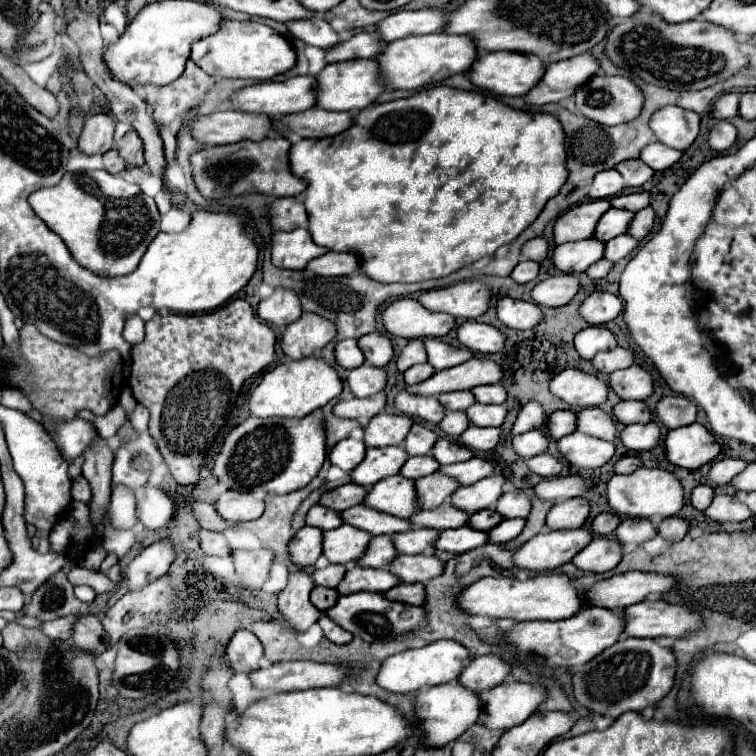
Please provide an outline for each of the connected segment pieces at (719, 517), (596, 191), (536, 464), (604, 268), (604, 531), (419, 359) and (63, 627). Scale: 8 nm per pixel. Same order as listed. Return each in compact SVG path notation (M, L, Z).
M715 496L711 506L705 510L705 516L709 516L713 522L743 522L753 514L733 496Z
M611 168L611 170L603 170L603 172L595 174L593 184L589 186L587 196L593 198L593 200L597 200L597 198L609 198L609 196L619 194L623 188L625 188L625 182L623 182L621 174Z
M547 452L529 458L529 460L527 460L527 466L529 466L531 472L535 472L535 474L539 474L539 476L543 476L543 478L559 476L559 474L561 474L561 468L563 468L563 464L561 464L557 458L553 458L551 454L547 454Z
M601 258L599 262L595 262L595 264L591 264L589 268L587 268L587 276L589 278L593 278L593 280L599 280L599 278L605 278L607 276L607 272L611 270L611 266L613 266L613 262L609 262L609 260L605 260L605 258Z
M603 512L593 520L591 526L597 536L611 536L615 532L615 528L619 526L619 516L611 514L611 512Z
M411 340L403 348L401 356L397 358L397 368L399 368L399 372L405 372L407 368L411 368L415 364L423 364L423 362L427 362L427 354L425 354L425 348L423 348L423 342L421 340Z
M65 616L59 620L51 620L41 624L41 632L47 638L59 638L59 640L69 640L71 632L73 632L73 622L77 620L77 616Z

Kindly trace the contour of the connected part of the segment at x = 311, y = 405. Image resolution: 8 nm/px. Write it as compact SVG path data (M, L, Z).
M311 356L297 362L285 362L269 370L251 394L249 412L251 416L257 418L271 418L271 416L303 418L339 394L341 394L341 380L337 372L325 360Z

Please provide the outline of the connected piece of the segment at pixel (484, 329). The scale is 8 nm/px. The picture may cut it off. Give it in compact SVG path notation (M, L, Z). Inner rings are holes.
M463 322L457 330L457 340L469 348L471 352L481 352L481 354L493 354L499 352L505 344L505 336L489 326L489 324L479 324L479 322Z

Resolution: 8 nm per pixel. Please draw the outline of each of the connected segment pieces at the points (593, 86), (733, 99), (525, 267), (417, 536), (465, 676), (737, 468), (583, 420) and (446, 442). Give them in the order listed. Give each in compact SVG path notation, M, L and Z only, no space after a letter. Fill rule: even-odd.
M597 74L589 82L585 82L583 88L579 88L575 92L575 104L577 104L577 110L585 118L591 118L591 120L605 124L605 126L617 126L617 124L629 122L631 118L639 116L641 106L643 106L643 92L627 76Z
M727 92L721 94L715 104L713 104L713 112L715 118L733 118L739 114L739 94L737 92Z
M523 260L515 266L515 270L511 272L511 278L517 282L517 284L527 284L531 280L537 278L537 272L539 272L539 264L537 262L531 262L531 260Z
M415 528L407 532L393 534L391 540L395 542L397 554L419 554L419 552L433 552L435 538L439 536L437 530L427 530L427 528Z
M479 656L479 658L471 660L469 666L465 666L465 670L461 672L461 676L457 680L461 686L479 694L483 690L499 686L507 674L509 674L509 664L503 662L501 658Z
M725 458L725 460L719 460L711 466L711 470L707 472L707 478L713 482L713 484L729 484L729 480L743 472L747 466L745 460L735 460L735 458Z
M601 408L579 410L577 412L577 432L589 434L601 440L609 440L609 442L617 438L615 420L609 414L605 414Z
M441 438L441 440L437 440L435 448L431 450L431 456L435 456L435 460L439 464L455 464L455 462L469 460L473 454L471 454L471 450L467 446L459 444L457 440Z

